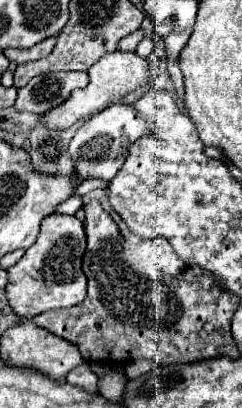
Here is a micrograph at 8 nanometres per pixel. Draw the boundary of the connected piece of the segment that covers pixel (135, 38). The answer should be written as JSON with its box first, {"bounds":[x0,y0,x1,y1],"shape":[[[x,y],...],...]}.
{"bounds":[117,29,143,51],"shape":[[[137,29],[135,33],[131,33],[131,35],[123,37],[123,39],[119,41],[117,49],[119,49],[119,51],[135,51],[135,47],[139,45],[139,41],[141,41],[141,39],[143,39],[143,31],[141,31],[141,29]]]}

